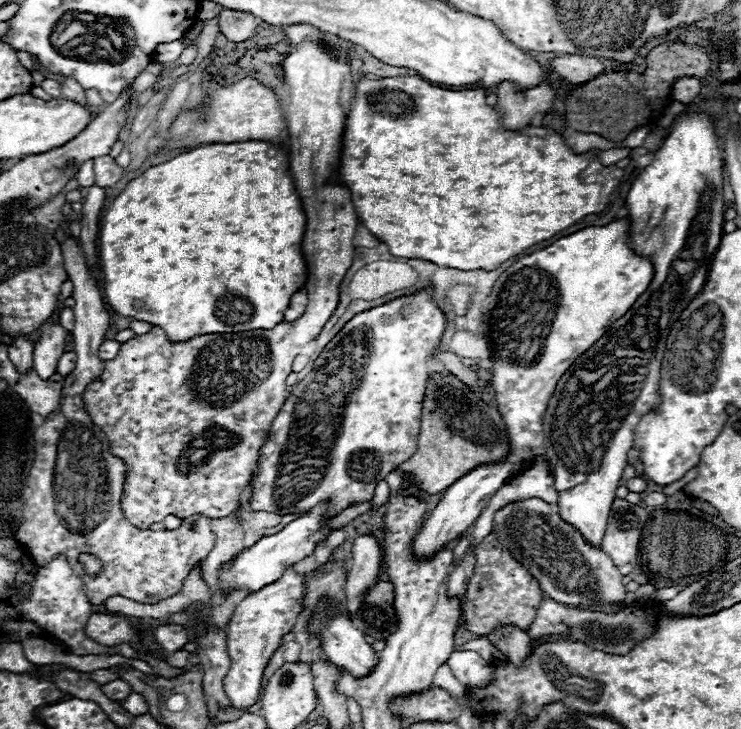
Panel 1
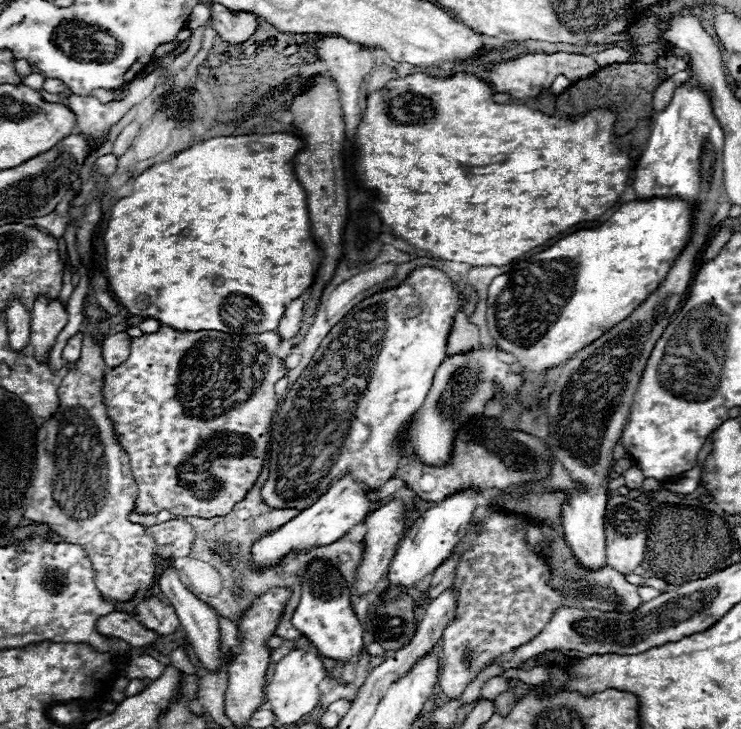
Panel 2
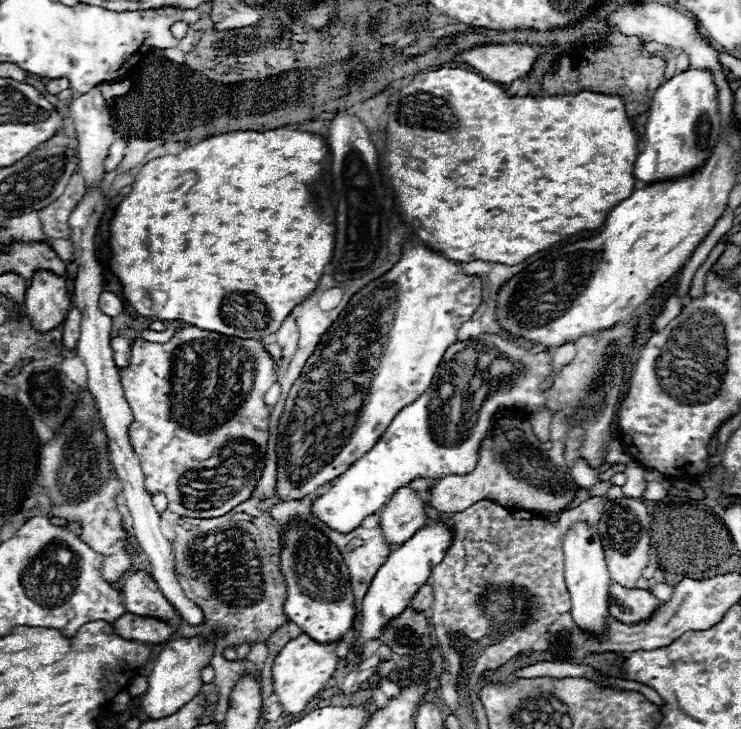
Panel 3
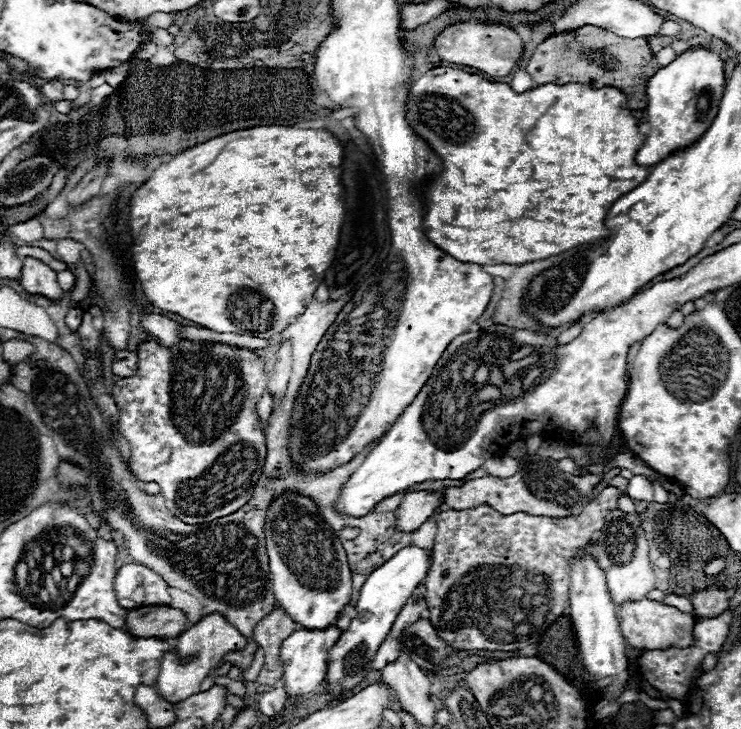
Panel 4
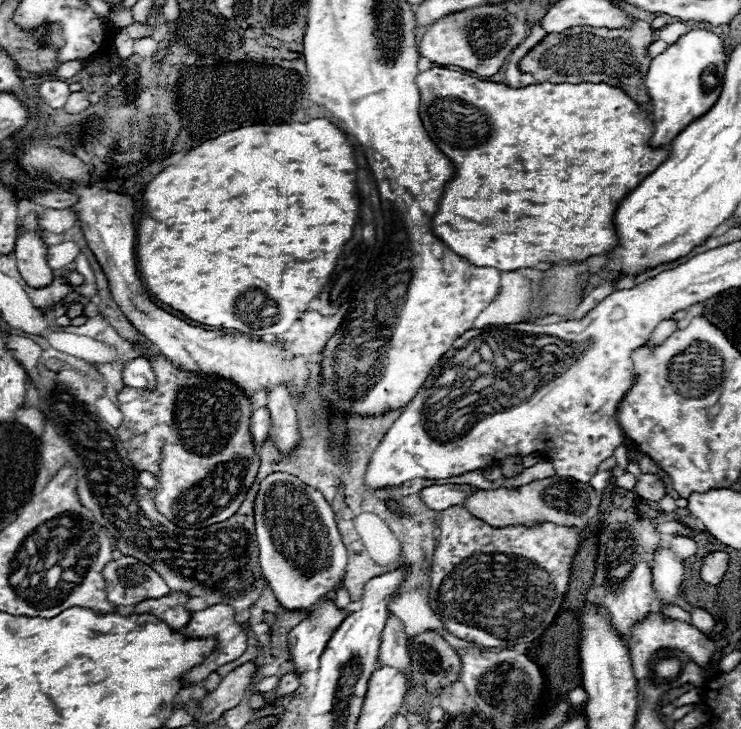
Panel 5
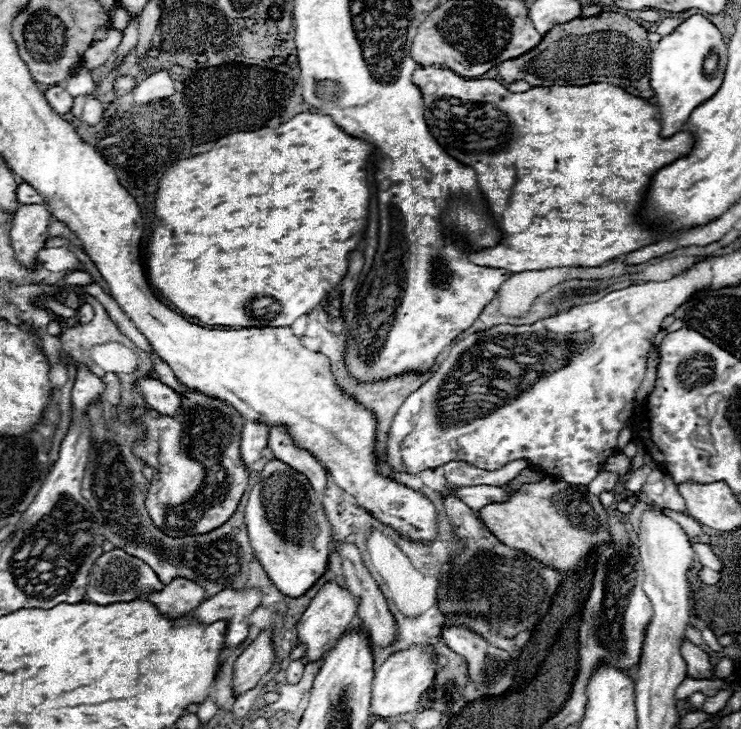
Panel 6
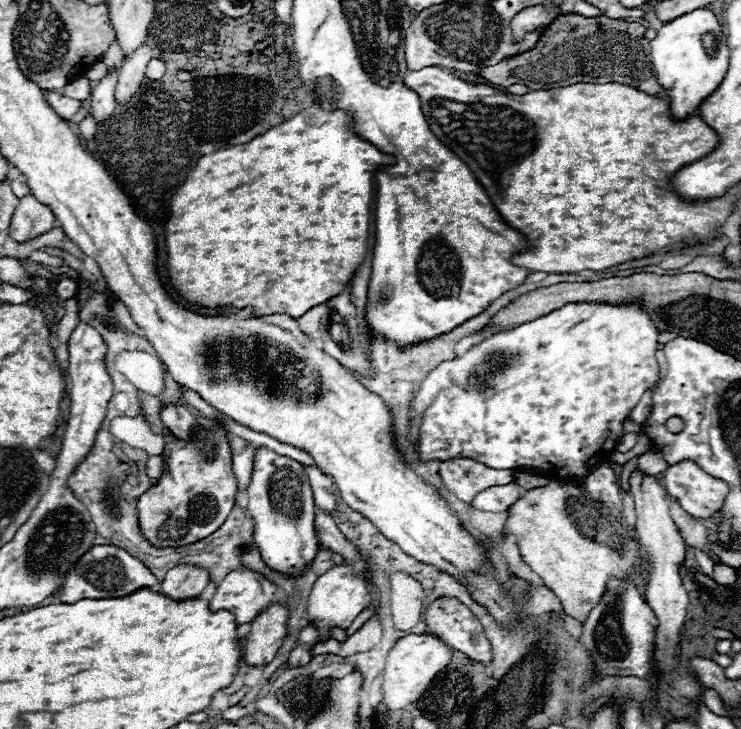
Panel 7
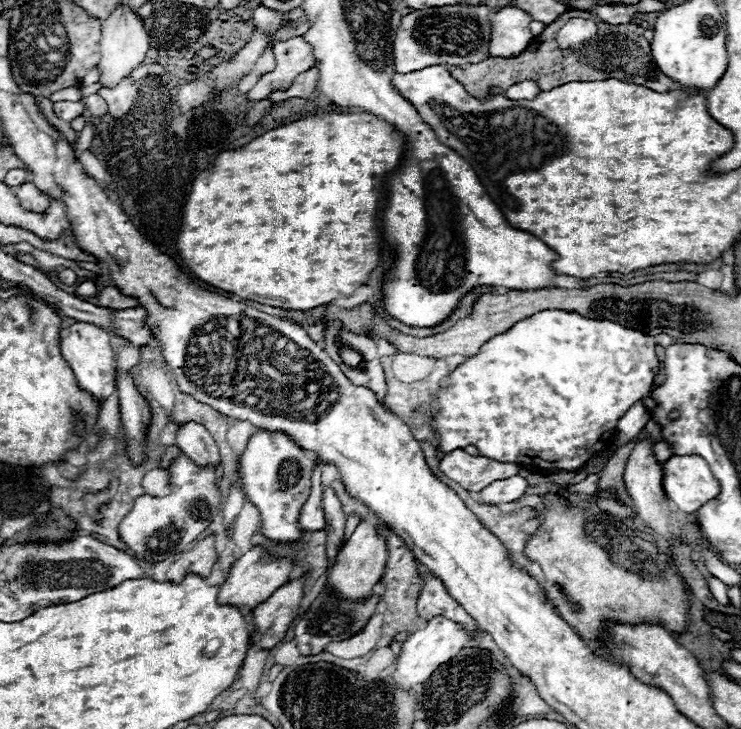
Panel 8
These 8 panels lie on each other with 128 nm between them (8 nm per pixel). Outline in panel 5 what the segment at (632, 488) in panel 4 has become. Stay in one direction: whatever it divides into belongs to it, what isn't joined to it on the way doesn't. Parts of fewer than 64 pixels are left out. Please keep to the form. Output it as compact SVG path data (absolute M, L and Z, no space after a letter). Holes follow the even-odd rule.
M628 464L628 472L636 476L636 486L634 486L634 494L644 498L644 500L654 500L658 502L666 490L664 490L664 484L658 476L654 474L644 474L636 464Z

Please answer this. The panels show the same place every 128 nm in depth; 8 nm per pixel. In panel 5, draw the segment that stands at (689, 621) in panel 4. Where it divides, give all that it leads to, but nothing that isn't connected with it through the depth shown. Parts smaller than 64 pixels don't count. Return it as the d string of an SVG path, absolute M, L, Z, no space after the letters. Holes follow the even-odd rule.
M650 612L644 620L640 620L638 624L634 624L632 634L628 636L628 648L630 648L630 660L632 660L634 678L636 678L636 680L644 680L644 678L650 674L650 670L648 670L650 658L652 658L652 654L654 654L658 648L680 650L680 652L688 654L696 664L706 666L708 660L710 660L710 656L712 656L712 652L714 652L714 642L708 640L708 638L706 638L696 626L692 626L692 624L686 624L686 622L668 618L668 616L664 616L662 612Z

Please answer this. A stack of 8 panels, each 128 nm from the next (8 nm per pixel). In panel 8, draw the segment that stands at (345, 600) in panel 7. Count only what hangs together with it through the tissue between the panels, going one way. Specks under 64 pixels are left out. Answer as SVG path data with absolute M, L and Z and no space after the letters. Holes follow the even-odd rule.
M360 522L358 528L354 530L352 538L346 542L346 546L338 552L338 558L334 562L334 566L328 570L328 580L326 584L344 600L350 602L362 602L364 598L368 598L372 594L374 584L380 582L380 578L384 576L384 568L386 568L386 560L388 560L388 548L384 544L384 540L376 534L376 530L368 524L368 522Z

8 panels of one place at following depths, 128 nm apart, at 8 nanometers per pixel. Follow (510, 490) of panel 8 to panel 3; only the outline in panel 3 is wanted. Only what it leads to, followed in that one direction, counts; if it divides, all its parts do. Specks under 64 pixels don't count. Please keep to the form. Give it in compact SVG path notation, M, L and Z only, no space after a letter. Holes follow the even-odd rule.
M398 488L388 504L380 510L378 524L390 546L400 546L426 524L424 500L412 488Z

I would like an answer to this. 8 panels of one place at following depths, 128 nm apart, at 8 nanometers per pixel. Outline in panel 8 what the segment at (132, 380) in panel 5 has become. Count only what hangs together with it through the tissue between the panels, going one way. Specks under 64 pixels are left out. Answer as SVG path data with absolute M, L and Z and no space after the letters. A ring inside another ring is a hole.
M186 422L178 428L176 446L198 466L220 464L218 446L212 434L198 422Z

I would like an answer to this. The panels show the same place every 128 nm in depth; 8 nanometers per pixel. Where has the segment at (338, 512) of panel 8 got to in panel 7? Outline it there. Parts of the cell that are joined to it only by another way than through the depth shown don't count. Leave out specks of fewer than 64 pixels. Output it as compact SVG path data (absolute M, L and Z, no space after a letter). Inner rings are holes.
M304 466L310 486L314 490L314 504L318 508L326 508L326 510L334 510L336 506L336 486L332 482L330 476L326 476L322 470L318 470L316 466Z

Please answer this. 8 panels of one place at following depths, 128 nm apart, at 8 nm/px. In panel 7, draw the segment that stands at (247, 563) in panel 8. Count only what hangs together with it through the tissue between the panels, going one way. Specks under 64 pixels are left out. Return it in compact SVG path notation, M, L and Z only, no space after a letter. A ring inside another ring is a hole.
M234 570L216 588L214 598L208 602L212 612L230 610L236 616L236 624L252 622L258 612L274 600L276 586L258 572Z

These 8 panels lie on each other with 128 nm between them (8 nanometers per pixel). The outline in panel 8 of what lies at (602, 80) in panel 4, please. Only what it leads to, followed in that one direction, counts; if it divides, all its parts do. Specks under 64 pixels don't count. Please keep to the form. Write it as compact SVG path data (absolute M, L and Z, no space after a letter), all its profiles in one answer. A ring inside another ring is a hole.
M568 10L562 16L558 16L558 20L554 20L552 24L548 24L544 28L542 34L538 34L530 46L512 58L488 58L480 64L474 66L464 66L464 68L456 68L452 72L452 76L466 88L466 92L470 92L474 98L484 100L488 96L490 86L502 88L506 90L508 86L522 82L522 80L534 80L538 84L540 90L552 90L556 86L562 86L566 82L594 82L594 80L608 80L608 78L618 78L622 82L628 84L640 84L646 86L654 92L668 92L676 86L674 80L666 78L650 60L650 48L648 48L648 40L642 36L644 28L638 24L606 24L602 22L598 16L584 12L584 10ZM570 18L586 18L598 24L598 36L592 38L592 42L584 46L584 50L562 50L556 42L556 34L562 28L562 24L566 24L566 20ZM646 58L650 60L650 70L646 74Z

